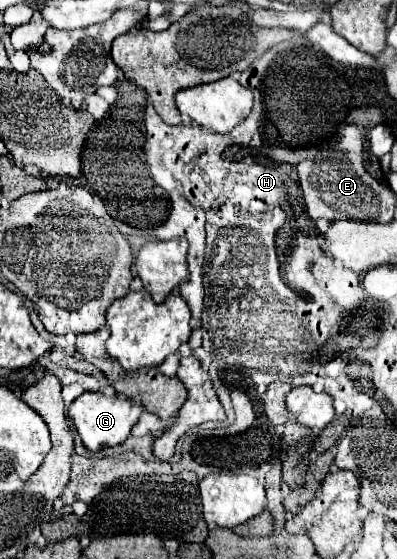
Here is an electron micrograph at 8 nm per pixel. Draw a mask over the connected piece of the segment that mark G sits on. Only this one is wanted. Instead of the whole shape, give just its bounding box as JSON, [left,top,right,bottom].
[69,392,143,452]

